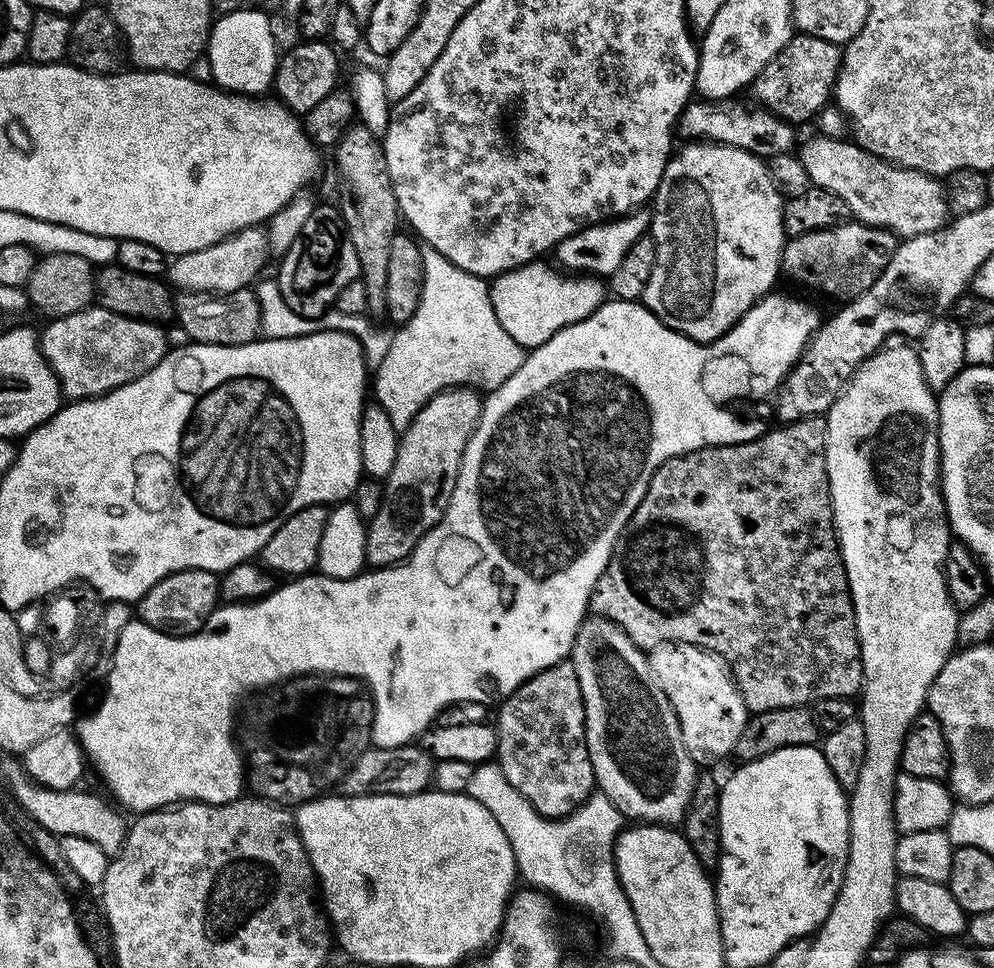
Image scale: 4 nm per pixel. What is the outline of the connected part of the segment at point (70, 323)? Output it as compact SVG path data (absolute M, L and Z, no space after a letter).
M99 306L58 316L47 323L44 333L41 331L38 336L40 351L60 381L61 393L72 402L103 396L113 388L137 380L150 371L170 348L161 325L114 314Z

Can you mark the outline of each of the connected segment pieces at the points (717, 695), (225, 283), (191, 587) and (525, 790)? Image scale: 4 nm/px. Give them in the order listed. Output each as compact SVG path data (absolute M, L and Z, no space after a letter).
M663 640L647 653L647 657L658 686L662 686L668 695L678 718L682 742L690 758L697 765L704 766L723 756L731 757L750 713L742 702L735 679L724 669L724 657L693 644L675 644L672 640Z
M259 227L244 228L233 236L219 240L214 246L206 246L202 250L194 250L190 254L175 257L168 265L166 276L177 289L180 287L180 290L185 293L223 294L237 292L249 287L261 275L259 272L264 268L264 260L268 259L267 235Z
M187 568L178 570L150 586L140 600L135 601L134 612L143 624L167 630L172 634L191 634L200 631L210 614L216 611L222 600L222 580L210 570Z
M571 659L535 672L518 690L499 701L498 708L500 713L494 719L495 763L506 774L506 782L534 806L539 816L561 819L593 795L596 779L586 746L582 686L578 686Z

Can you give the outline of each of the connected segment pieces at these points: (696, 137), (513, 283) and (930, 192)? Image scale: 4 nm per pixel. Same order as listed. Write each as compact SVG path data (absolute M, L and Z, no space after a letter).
M703 98L693 99L684 107L684 113L676 121L675 135L684 142L715 142L741 148L753 156L771 158L782 152L795 149L797 140L795 125L780 119L768 109L752 106L743 108L736 102L713 102Z
M544 263L523 264L520 268L503 272L490 284L494 314L498 314L502 330L506 330L510 338L514 338L526 350L545 344L551 336L558 334L558 330L585 320L606 300L606 288L599 279L588 274L555 272Z
M819 134L813 137L798 148L809 181L815 187L838 194L859 223L883 226L900 238L936 232L944 227L950 209L945 185L939 179L913 168L900 168L889 160L870 154L859 143L852 141L851 144L848 138L835 140Z

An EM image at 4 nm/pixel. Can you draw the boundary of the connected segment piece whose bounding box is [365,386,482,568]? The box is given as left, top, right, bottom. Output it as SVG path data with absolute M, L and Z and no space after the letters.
M467 386L445 390L431 396L426 406L418 410L407 430L399 433L398 454L394 470L390 470L386 477L382 506L376 517L366 524L365 550L367 563L372 568L391 568L393 564L407 561L418 546L418 542L444 517L446 506L454 494L454 486L460 473L460 459L466 450L466 442L472 437L472 431L480 422L481 407L482 396L479 391Z

